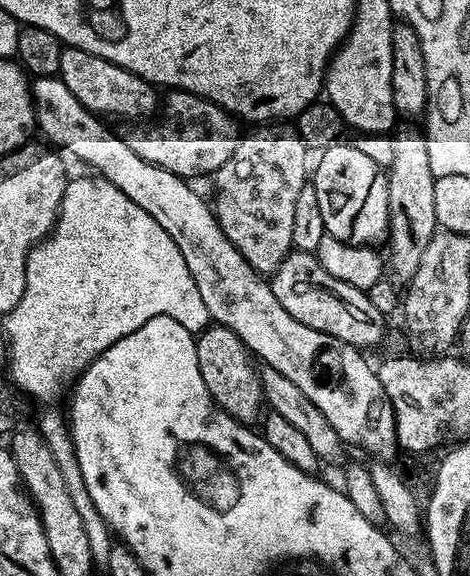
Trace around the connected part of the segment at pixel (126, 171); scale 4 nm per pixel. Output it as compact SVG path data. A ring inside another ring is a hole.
M34 78L32 93L34 121L40 134L42 130L43 136L47 138L43 139L51 147L59 151L67 150L72 157L87 162L94 169L91 171L95 175L116 184L116 188L120 188L120 192L124 192L124 196L128 196L132 204L144 208L144 212L148 212L148 216L152 216L152 220L156 220L156 224L160 224L160 228L164 228L164 232L172 236L172 244L180 248L180 256L184 256L184 264L188 264L188 272L192 272L192 280L200 292L200 300L204 300L204 308L208 308L211 323L232 328L232 332L240 336L242 343L259 363L276 368L276 372L288 376L288 380L292 380L292 384L296 384L296 388L300 388L300 392L304 392L304 396L308 396L308 400L312 400L312 404L316 404L316 408L324 412L324 420L328 420L328 424L336 428L336 436L340 436L347 447L363 446L368 453L374 454L370 456L378 460L390 460L393 459L394 453L399 453L398 435L390 402L386 399L386 393L378 379L377 369L362 359L363 351L359 347L344 340L336 340L336 336L328 336L328 332L316 332L316 328L308 328L308 324L300 324L300 320L296 320L289 312L284 312L284 304L276 300L269 281L254 270L252 264L220 229L211 203L207 200L205 202L190 187L193 185L187 179L156 164L148 164L148 160L140 160L140 156L136 156L136 152L128 148L125 137L117 138L99 115L86 110L84 104L80 104L80 100L76 100L76 96L68 92L61 78Z

